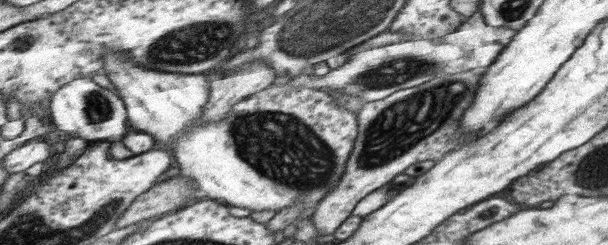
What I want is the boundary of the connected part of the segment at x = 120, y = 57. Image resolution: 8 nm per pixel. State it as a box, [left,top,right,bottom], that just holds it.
[105,52,359,218]

